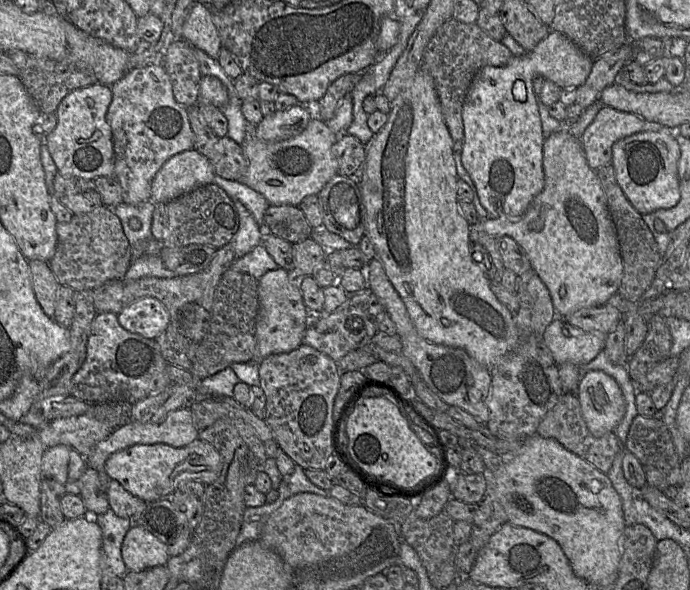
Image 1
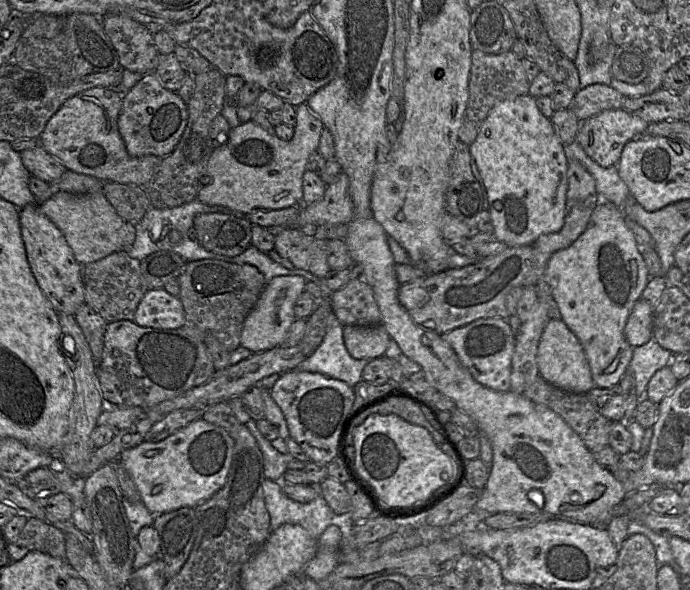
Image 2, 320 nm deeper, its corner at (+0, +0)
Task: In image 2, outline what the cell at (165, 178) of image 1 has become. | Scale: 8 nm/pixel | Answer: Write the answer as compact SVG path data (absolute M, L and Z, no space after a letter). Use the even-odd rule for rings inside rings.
M94 87L67 99L47 121L39 144L66 168L104 182L145 185L162 158L155 155L130 156L121 138L117 119L122 96L107 87Z

